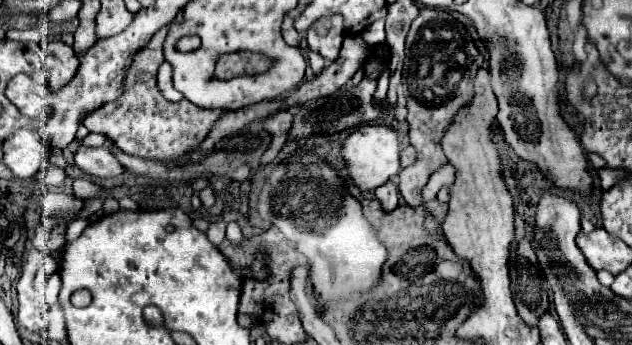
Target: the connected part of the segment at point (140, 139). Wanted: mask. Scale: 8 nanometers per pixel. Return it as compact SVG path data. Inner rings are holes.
M169 25L159 29L151 41L135 53L131 69L123 81L123 95L113 103L101 105L83 121L89 131L107 135L123 153L157 161L177 161L185 153L191 153L211 133L215 121L225 113L225 109L197 107L187 99L181 103L171 103L161 95L157 89L157 69L163 63L163 43L167 33Z

